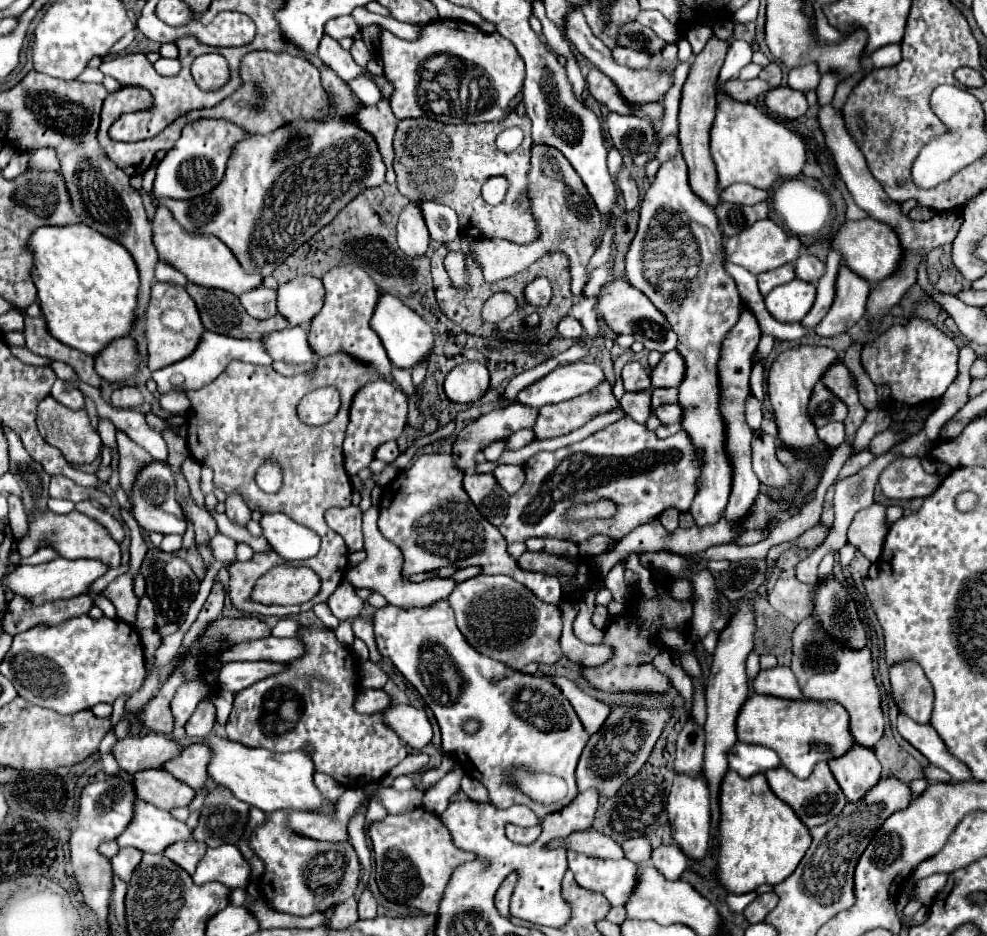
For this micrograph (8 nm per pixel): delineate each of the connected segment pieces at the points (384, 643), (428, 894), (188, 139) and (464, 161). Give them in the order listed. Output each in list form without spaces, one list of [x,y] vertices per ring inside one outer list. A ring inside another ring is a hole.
[[[439,599],[427,607],[397,607],[397,605],[383,605],[373,615],[373,629],[377,649],[383,657],[391,657],[395,667],[403,673],[403,677],[413,683],[413,687],[421,693],[429,709],[433,711],[439,729],[441,729],[441,747],[445,753],[455,755],[469,777],[481,781],[487,791],[489,799],[497,809],[507,809],[511,805],[527,805],[531,811],[537,813],[539,819],[545,819],[549,813],[563,809],[577,797],[575,785],[575,765],[577,759],[589,741],[589,733],[585,731],[583,723],[579,721],[577,713],[573,711],[571,703],[561,695],[561,691],[547,681],[545,677],[525,675],[521,671],[513,671],[495,659],[489,659],[465,641],[461,631],[455,625],[453,609],[449,607],[447,599]],[[465,721],[477,721],[479,729],[475,733],[465,733]],[[525,769],[529,773],[553,773],[567,781],[568,795],[559,804],[537,805],[525,793],[521,793],[515,785],[511,785],[511,771]]]
[[[417,807],[413,815],[387,815],[383,821],[369,827],[369,837],[375,851],[379,891],[389,897],[399,895],[395,901],[415,907],[427,915],[437,915],[453,871],[459,865],[473,861],[471,853],[465,853],[449,843],[449,831],[445,831],[441,819],[423,807]],[[409,885],[411,893],[407,891]]]
[[[197,119],[193,123],[187,123],[175,147],[157,165],[157,177],[151,195],[155,199],[169,197],[185,201],[213,191],[213,187],[217,187],[225,175],[233,147],[247,135],[251,133],[245,127],[235,125],[227,119]]]
[[[511,113],[505,121],[475,123],[475,125],[445,125],[427,117],[397,121],[397,133],[393,141],[395,161],[393,169],[397,175],[397,189],[403,197],[411,201],[435,201],[455,209],[459,217],[459,229],[463,235],[477,239],[507,239],[513,243],[531,243],[537,239],[537,229],[533,215],[529,211],[529,201],[525,195],[527,171],[529,171],[529,147],[531,147],[531,123],[527,117]],[[507,127],[521,127],[525,131],[525,141],[513,153],[503,153],[495,147],[495,135]],[[513,163],[513,165],[505,165]],[[495,169],[499,173],[495,173]],[[503,175],[509,179],[509,191],[503,203],[491,207],[481,197],[481,185],[493,177]]]

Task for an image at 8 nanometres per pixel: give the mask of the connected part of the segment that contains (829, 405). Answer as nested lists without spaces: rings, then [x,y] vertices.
[[[817,383],[813,395],[809,399],[809,417],[815,427],[823,427],[831,421],[843,421],[847,415],[847,407],[825,389],[825,385]]]

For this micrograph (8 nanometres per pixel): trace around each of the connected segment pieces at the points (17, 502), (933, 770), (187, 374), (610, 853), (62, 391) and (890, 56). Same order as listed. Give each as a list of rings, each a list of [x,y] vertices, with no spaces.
[[[9,495],[9,521],[15,537],[23,537],[27,531],[27,517],[23,511],[23,503],[17,495]]]
[[[928,765],[923,768],[924,775],[927,780],[934,782],[953,782],[951,776],[944,770]]]
[[[203,331],[195,351],[189,357],[181,359],[179,363],[173,363],[165,369],[153,371],[153,381],[157,383],[159,393],[179,391],[179,389],[201,389],[201,387],[209,385],[213,379],[217,379],[217,375],[221,375],[221,371],[225,371],[225,367],[233,359],[241,359],[241,361],[255,363],[255,365],[271,365],[273,363],[263,341],[243,341],[243,339],[233,339],[227,335],[217,335],[213,331]]]
[[[597,831],[575,832],[565,839],[551,841],[547,848],[554,849],[559,846],[581,854],[599,857],[599,859],[623,859],[621,847],[613,839],[609,839]]]
[[[61,379],[55,381],[53,389],[51,389],[51,395],[57,403],[73,409],[73,411],[79,411],[79,409],[85,409],[85,397],[79,389],[75,389],[71,383],[65,383]]]
[[[889,43],[879,47],[877,51],[873,51],[873,55],[869,55],[873,67],[889,67],[901,61],[901,47],[897,43]]]

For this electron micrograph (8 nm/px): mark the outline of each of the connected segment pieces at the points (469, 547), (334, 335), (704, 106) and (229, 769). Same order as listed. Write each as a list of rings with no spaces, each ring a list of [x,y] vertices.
[[[449,453],[421,455],[409,469],[401,471],[385,489],[379,507],[379,531],[381,535],[395,543],[403,553],[403,577],[433,571],[439,567],[455,565],[459,569],[477,565],[483,573],[503,573],[525,587],[529,587],[541,601],[561,603],[561,589],[555,575],[541,571],[525,571],[509,555],[507,543],[497,527],[477,511],[469,495],[459,483],[459,473],[453,467]]]
[[[339,265],[333,267],[329,273],[323,277],[323,287],[325,287],[325,305],[317,319],[313,319],[311,331],[309,331],[309,345],[313,351],[317,351],[319,357],[343,351],[353,355],[359,361],[365,361],[373,365],[387,381],[391,379],[391,363],[389,357],[385,355],[383,343],[375,335],[375,331],[369,327],[369,319],[373,315],[373,307],[377,303],[377,285],[361,271],[361,267],[353,265]]]
[[[711,37],[705,49],[693,59],[689,77],[683,85],[683,97],[681,97],[681,109],[679,109],[679,143],[681,143],[681,153],[685,157],[685,163],[689,167],[689,185],[693,193],[703,199],[707,205],[715,207],[719,203],[719,189],[717,189],[717,173],[713,159],[709,155],[709,131],[713,125],[715,117],[715,81],[719,75],[719,69],[723,65],[725,53],[729,45],[717,37]]]
[[[213,731],[207,735],[207,745],[211,747],[211,759],[207,765],[209,777],[217,785],[227,787],[237,799],[255,805],[265,813],[277,809],[319,811],[325,805],[317,787],[313,785],[313,773],[315,773],[313,761],[301,751],[275,753],[265,749],[253,749],[237,741],[225,739]]]

